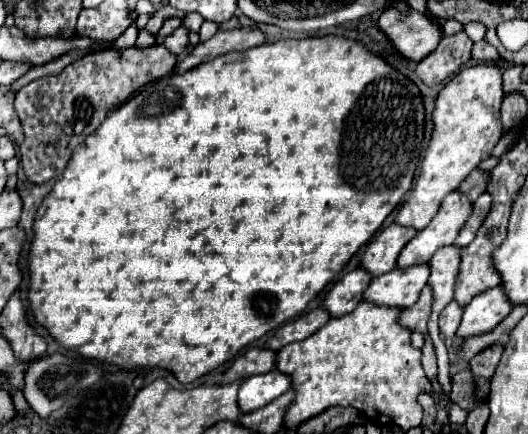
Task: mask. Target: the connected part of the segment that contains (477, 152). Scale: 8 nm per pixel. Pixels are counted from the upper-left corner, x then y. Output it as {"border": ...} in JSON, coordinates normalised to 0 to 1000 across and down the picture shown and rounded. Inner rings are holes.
{"border":[[[913,143],[879,157],[864,171],[830,217],[822,249],[822,309],[814,336],[807,341],[807,364],[799,373],[795,410],[777,442],[777,461],[761,470],[750,512],[761,521],[780,521],[799,530],[830,493],[837,461],[875,424],[875,415],[920,369],[932,341],[951,318],[947,244],[955,230],[951,203],[951,157],[936,143]]]}

